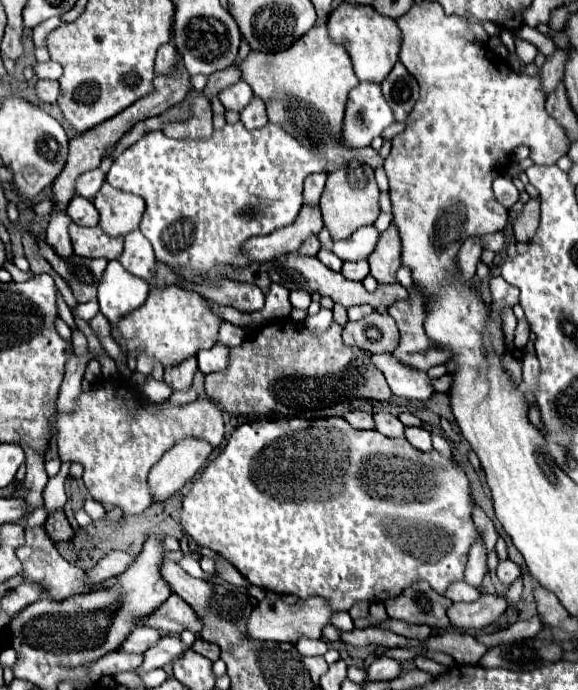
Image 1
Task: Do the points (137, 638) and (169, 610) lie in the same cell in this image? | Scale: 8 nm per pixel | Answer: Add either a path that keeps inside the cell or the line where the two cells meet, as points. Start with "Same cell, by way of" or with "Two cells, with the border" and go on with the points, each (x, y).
Two cells, with the border (137, 624), (140, 624), (141, 626), (148, 626), (152, 629), (157, 629), (159, 632), (161, 632), (161, 634), (163, 634)

